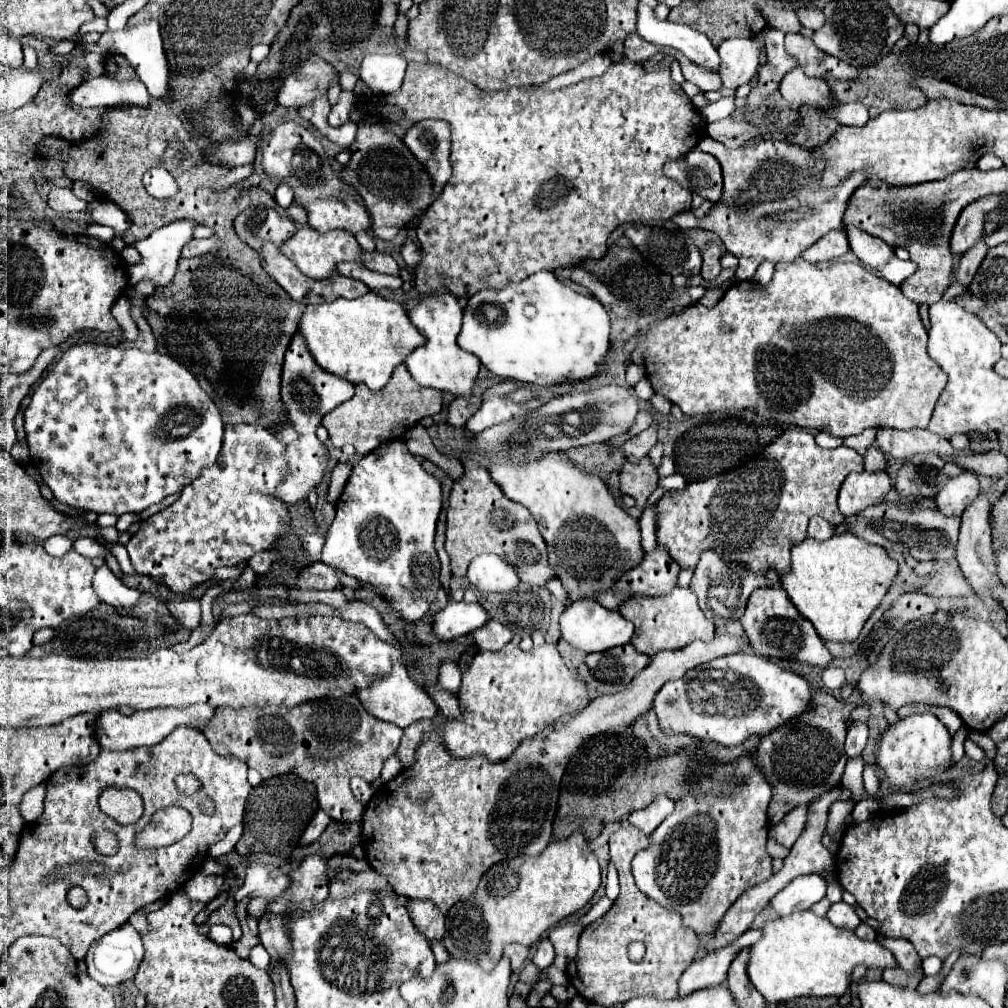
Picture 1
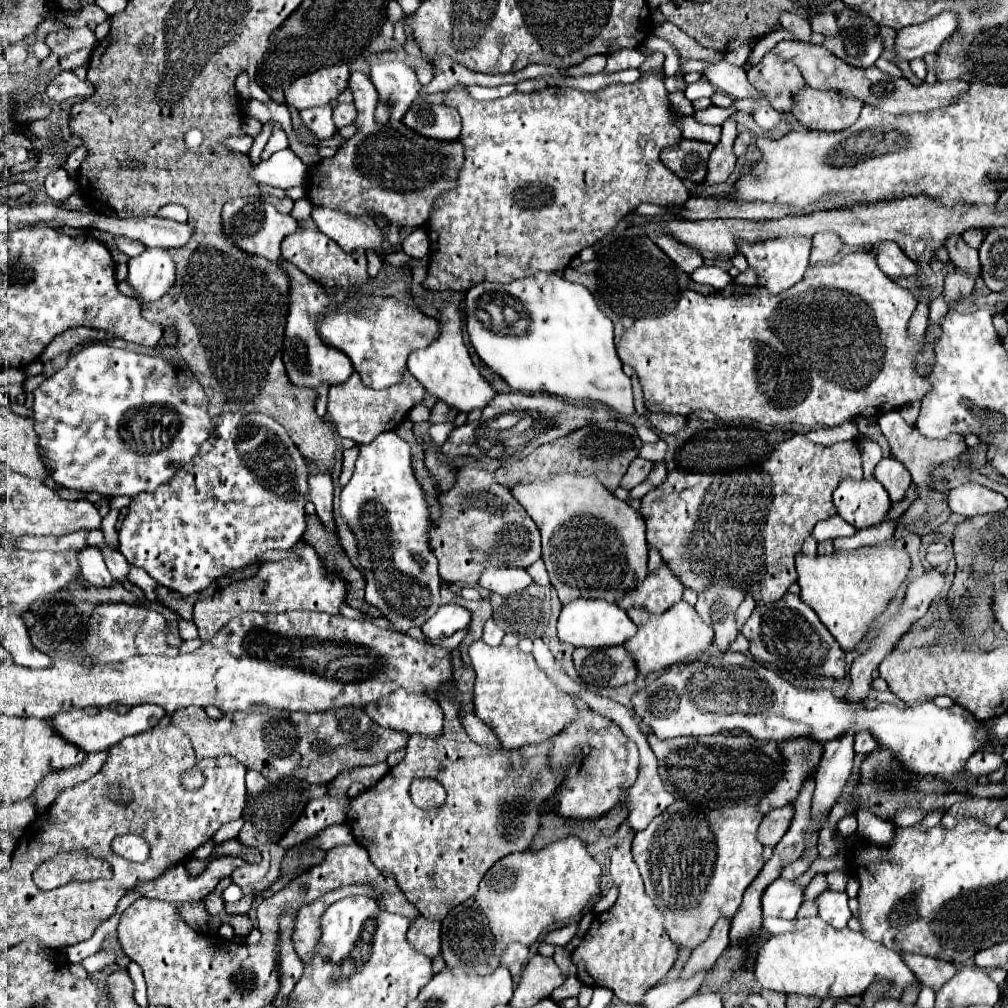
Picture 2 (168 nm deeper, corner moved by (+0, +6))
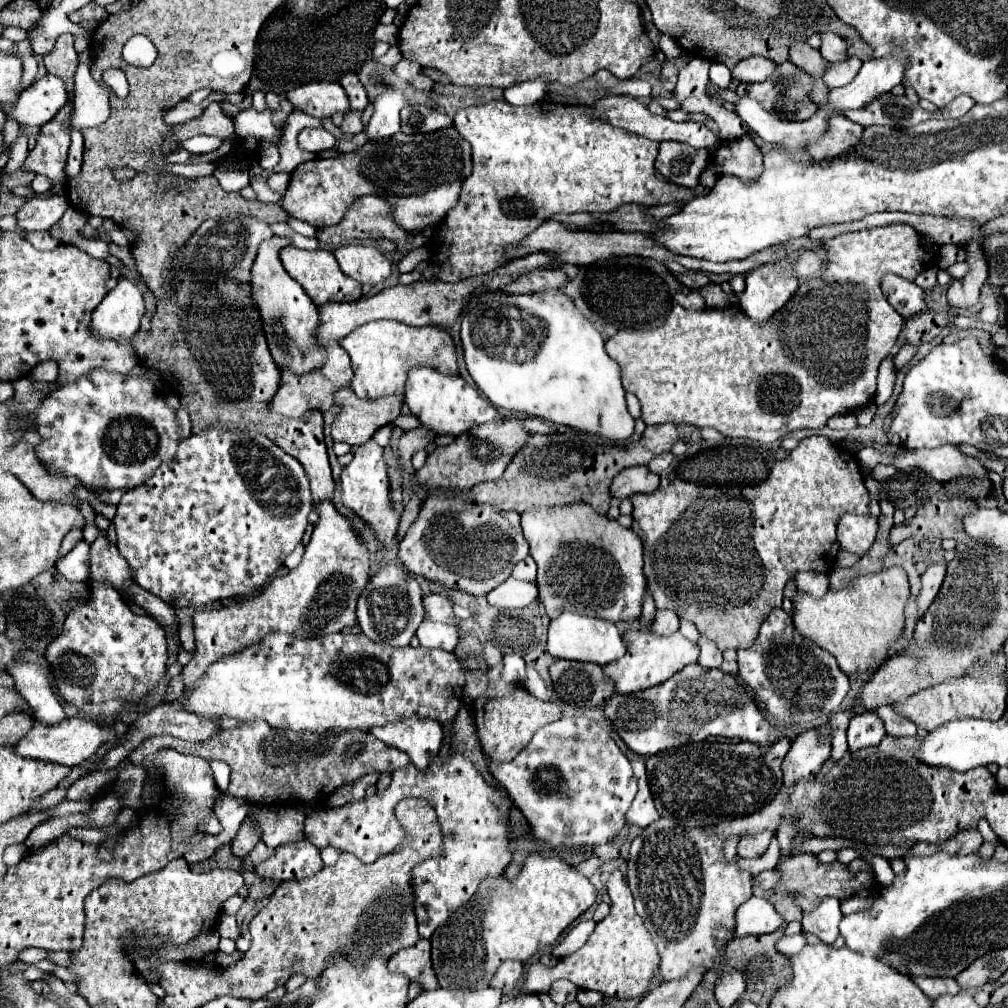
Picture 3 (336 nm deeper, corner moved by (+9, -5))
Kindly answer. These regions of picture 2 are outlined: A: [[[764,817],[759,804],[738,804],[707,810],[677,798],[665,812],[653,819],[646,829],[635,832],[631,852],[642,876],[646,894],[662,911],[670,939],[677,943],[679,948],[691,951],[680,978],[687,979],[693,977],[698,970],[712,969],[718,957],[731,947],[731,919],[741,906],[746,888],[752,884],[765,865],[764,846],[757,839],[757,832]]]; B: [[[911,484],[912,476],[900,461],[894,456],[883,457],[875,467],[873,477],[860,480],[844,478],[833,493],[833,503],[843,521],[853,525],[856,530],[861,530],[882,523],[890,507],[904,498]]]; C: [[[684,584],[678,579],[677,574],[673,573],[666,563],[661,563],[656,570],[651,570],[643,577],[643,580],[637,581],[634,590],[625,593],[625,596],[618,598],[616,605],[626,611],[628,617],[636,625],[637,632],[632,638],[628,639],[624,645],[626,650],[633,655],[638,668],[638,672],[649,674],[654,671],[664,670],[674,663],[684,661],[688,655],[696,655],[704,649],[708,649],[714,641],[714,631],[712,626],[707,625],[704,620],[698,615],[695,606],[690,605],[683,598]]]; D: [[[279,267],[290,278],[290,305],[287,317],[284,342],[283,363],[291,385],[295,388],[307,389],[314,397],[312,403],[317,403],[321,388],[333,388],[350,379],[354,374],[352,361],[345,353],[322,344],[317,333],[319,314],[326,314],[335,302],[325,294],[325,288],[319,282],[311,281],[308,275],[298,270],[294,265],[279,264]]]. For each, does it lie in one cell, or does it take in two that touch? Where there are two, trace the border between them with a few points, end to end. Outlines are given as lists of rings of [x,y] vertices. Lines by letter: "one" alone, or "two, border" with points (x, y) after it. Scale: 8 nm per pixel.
A: two, border (730, 920), (725, 916), (720, 917), (713, 924), (707, 937), (690, 950)
B: two, border (873, 475), (888, 494), (891, 505)
C: two, border (683, 598), (658, 613), (650, 612), (643, 606), (636, 605), (625, 610)
D: one

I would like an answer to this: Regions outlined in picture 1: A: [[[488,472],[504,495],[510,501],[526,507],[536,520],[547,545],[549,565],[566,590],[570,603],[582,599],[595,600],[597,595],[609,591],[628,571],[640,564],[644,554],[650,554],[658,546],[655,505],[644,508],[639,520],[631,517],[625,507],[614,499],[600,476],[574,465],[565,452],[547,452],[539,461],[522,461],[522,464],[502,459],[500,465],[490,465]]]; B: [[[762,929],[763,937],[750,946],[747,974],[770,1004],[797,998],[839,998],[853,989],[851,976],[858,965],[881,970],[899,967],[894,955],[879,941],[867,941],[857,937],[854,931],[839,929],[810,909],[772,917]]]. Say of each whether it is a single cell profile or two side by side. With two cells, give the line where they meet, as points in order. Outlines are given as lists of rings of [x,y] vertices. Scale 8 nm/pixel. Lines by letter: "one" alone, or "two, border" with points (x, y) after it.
A: two, border (639, 520), (640, 546), (645, 553)
B: one

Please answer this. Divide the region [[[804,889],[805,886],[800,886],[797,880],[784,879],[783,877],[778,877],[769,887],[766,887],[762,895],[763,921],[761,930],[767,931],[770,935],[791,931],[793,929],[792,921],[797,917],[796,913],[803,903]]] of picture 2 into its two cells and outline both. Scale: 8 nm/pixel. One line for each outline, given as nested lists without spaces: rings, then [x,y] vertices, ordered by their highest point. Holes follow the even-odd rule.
[[[778,877],[762,895],[763,917],[772,916],[785,920],[797,917],[803,899],[805,886],[800,886],[797,880]]]
[[[772,916],[763,917],[761,924],[761,930],[767,931],[770,935],[785,933],[791,931],[792,929],[793,922],[791,920],[775,918]]]

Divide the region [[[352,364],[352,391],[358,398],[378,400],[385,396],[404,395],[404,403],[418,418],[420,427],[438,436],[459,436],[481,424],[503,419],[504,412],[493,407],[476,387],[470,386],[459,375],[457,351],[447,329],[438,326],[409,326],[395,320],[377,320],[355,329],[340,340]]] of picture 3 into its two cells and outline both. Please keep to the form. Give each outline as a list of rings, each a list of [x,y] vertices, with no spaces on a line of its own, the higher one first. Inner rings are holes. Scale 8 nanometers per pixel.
[[[377,320],[355,329],[340,340],[340,345],[349,354],[352,364],[352,391],[358,398],[378,400],[385,396],[402,396],[406,390],[409,371],[419,366],[435,368],[442,374],[459,375],[457,351],[452,336],[447,329],[438,326],[409,326],[395,320]]]
[[[429,366],[412,368],[406,381],[404,403],[418,418],[420,427],[438,436],[456,437],[481,424],[503,419],[504,412],[493,407],[489,399],[465,381],[460,375],[442,374]]]

